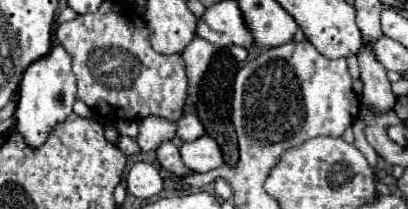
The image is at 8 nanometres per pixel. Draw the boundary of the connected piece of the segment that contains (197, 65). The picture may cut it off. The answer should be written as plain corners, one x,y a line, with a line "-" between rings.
192,38
192,42
182,52
182,58
186,60
186,70
190,76
190,100
186,102
186,110
190,110
196,102
198,82
202,80
202,74
206,72
208,62
214,52
216,52
216,46
202,40
202,38

